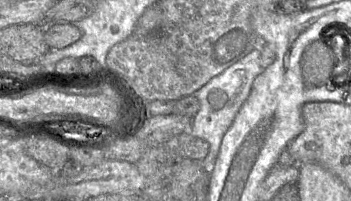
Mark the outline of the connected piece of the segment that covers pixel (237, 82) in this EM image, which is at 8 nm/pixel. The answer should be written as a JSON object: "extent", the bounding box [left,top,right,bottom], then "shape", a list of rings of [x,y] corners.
{"extent":[189,49,263,175],"shape":[[[259,49],[252,50],[221,74],[213,77],[207,84],[193,93],[200,102],[200,109],[191,120],[189,132],[209,144],[207,156],[200,162],[210,175],[219,153],[222,139],[232,125],[237,113],[248,98],[255,78],[263,71],[260,65]]]}

